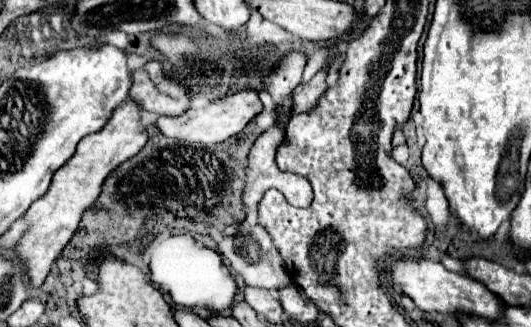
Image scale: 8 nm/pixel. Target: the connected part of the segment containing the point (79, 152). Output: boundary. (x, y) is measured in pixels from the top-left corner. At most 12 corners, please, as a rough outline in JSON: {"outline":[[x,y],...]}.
{"outline":[[121,104],[77,144],[27,210],[17,244],[33,288],[71,240],[105,178],[147,142]]}

